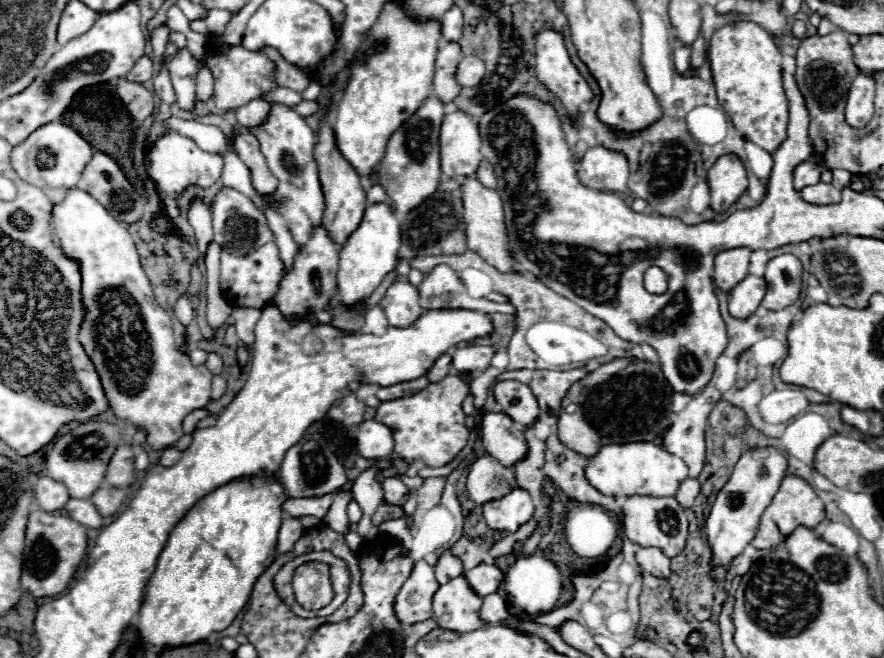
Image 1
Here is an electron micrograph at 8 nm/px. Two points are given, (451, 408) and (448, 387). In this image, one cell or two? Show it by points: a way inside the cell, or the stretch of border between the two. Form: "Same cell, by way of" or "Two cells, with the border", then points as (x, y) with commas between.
Same cell, by way of (451, 398)

